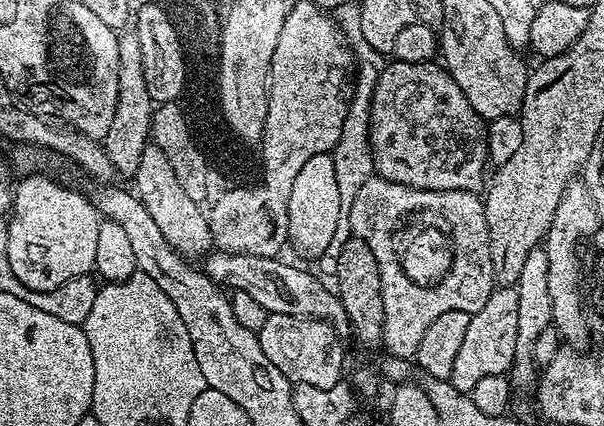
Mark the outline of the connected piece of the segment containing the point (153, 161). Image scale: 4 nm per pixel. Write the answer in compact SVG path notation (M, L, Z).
M153 142L147 144L140 154L140 162L136 166L136 174L132 178L132 190L141 201L148 214L156 221L160 234L168 238L168 246L175 248L181 256L187 258L205 257L214 248L214 239L210 233L210 217L199 201L188 198L176 174L172 171L172 162L168 162L164 152Z

